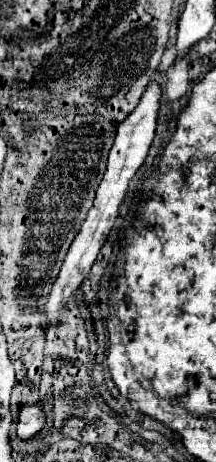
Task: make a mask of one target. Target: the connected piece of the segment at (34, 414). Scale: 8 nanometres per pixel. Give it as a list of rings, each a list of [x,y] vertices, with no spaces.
[[[27,404],[19,412],[19,422],[17,422],[17,436],[21,440],[29,440],[37,436],[45,426],[45,412],[39,404]]]

